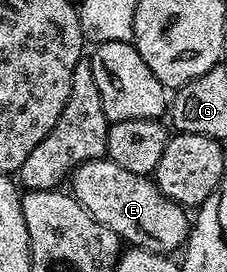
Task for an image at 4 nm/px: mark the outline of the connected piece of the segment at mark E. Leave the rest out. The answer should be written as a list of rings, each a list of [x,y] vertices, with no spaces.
[[[101,158],[77,166],[70,174],[71,184],[70,192],[71,195],[75,196],[76,201],[94,219],[102,222],[102,226],[114,230],[114,234],[118,234],[125,245],[134,248],[145,248],[151,252],[161,254],[172,254],[175,253],[175,248],[180,250],[185,247],[190,231],[189,213],[181,204],[175,204],[170,198],[163,196],[158,190],[155,179],[130,174],[130,170],[122,170],[122,166],[118,166],[118,162]]]

